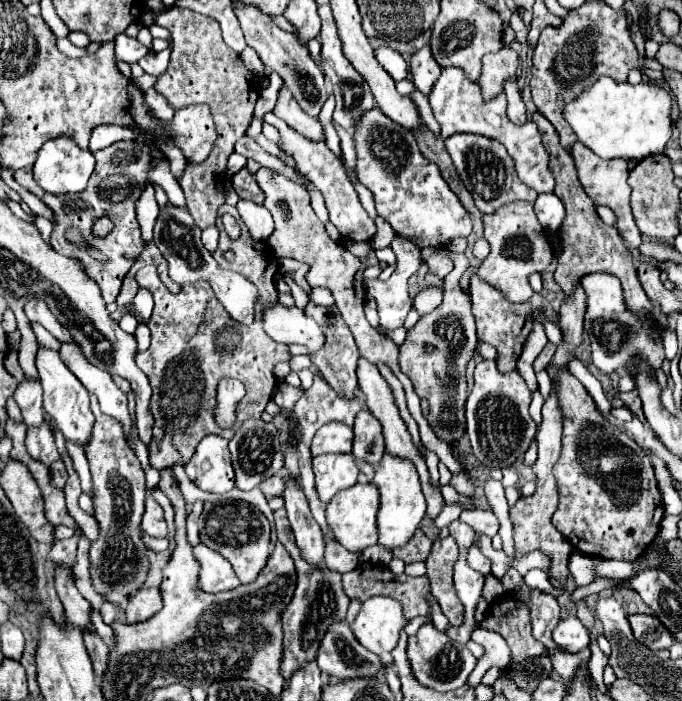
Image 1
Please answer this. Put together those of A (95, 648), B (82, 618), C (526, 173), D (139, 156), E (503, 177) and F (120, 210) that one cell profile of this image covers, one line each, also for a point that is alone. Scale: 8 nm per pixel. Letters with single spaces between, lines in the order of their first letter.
A
B
C
D F
E

